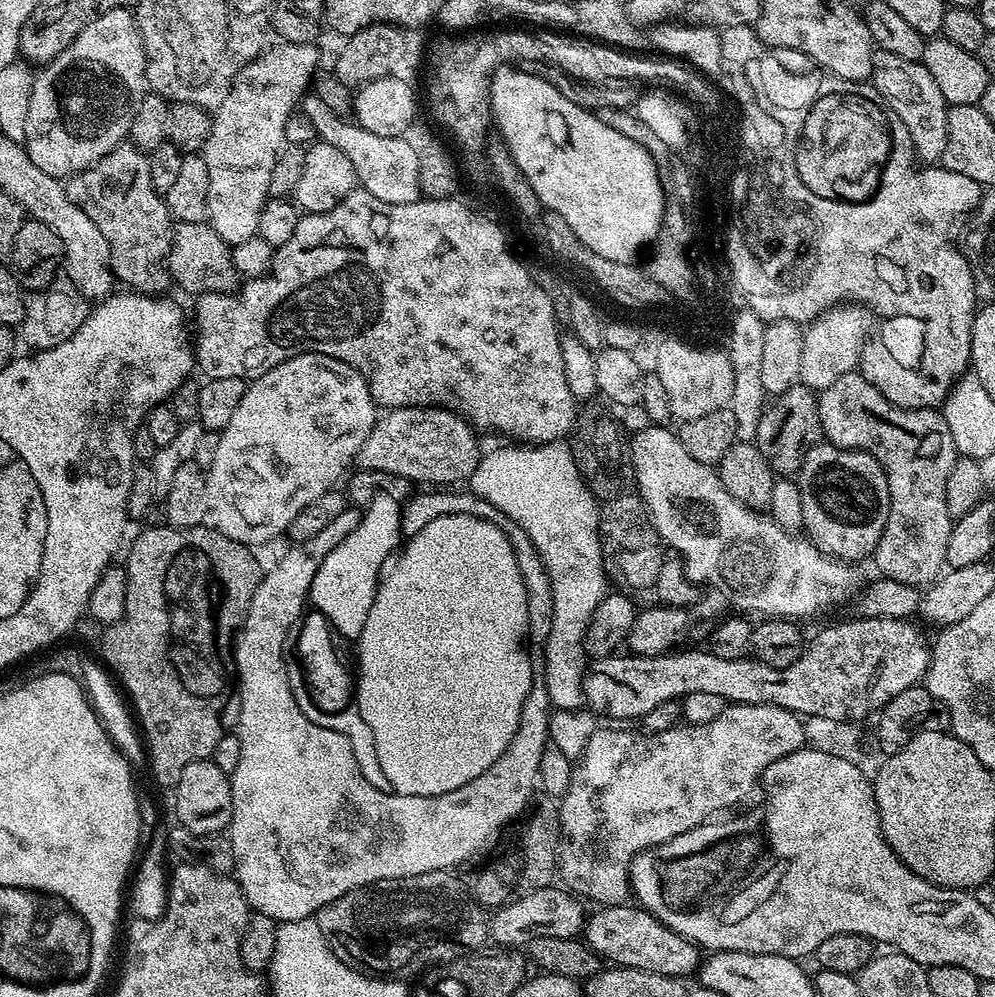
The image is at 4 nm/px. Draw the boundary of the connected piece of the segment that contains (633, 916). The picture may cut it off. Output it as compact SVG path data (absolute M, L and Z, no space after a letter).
M625 902L600 906L595 911L593 916L591 913L585 919L582 939L609 965L650 970L654 974L681 978L688 978L691 972L693 975L697 971L702 960L702 952L697 944L670 930L670 926L654 918L654 914L650 914L645 908Z

